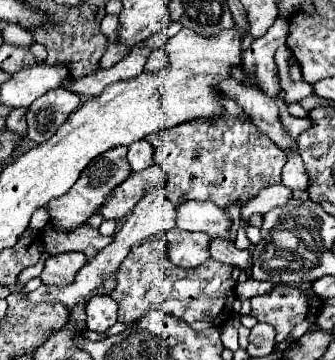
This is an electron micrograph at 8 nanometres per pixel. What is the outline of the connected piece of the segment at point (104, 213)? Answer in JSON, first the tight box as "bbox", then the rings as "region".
{"bbox":[98,164,166,220],"region":[[[152,164],[142,172],[132,172],[132,176],[128,176],[122,184],[114,188],[114,192],[110,192],[110,198],[106,198],[106,202],[98,208],[98,214],[104,220],[120,220],[134,208],[134,204],[140,200],[146,188],[164,182],[166,172],[162,172],[158,164]]]}

